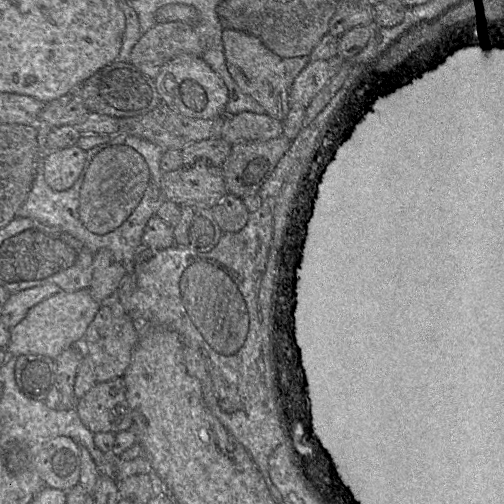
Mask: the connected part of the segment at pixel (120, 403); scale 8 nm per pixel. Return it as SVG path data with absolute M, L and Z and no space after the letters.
M123 376L96 383L81 399L75 410L81 422L93 433L133 429L133 418L126 400Z

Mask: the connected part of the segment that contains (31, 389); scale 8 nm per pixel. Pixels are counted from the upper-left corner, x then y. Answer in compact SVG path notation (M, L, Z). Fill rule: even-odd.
M38 354L16 357L15 381L26 397L44 401L49 391L55 386L54 360Z

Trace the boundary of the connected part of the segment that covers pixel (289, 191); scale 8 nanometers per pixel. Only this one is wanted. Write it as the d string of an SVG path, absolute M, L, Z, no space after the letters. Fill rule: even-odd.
M349 73L328 104L291 140L290 147L258 190L261 206L250 213L246 225L240 231L223 232L216 246L208 252L198 253L177 245L150 251L143 245L142 235L148 220L156 216L159 207L166 201L160 184L160 160L165 149L146 139L124 133L115 134L108 142L87 150L79 178L64 191L54 191L48 186L40 156L32 188L17 215L61 228L81 241L94 254L100 249L108 249L124 265L126 271L135 273L136 289L130 298L129 316L138 325L163 326L176 331L182 337L188 373L199 380L205 403L228 432L245 447L267 487L272 483L268 474L269 456L280 444L285 443L286 436L278 418L271 347L277 253L302 176L328 120L352 85L353 74Z

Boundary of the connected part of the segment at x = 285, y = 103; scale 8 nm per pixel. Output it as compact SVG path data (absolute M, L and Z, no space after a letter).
M224 29L222 42L228 71L241 91L261 104L266 114L283 121L291 102L282 58L270 51L259 38L243 31Z

